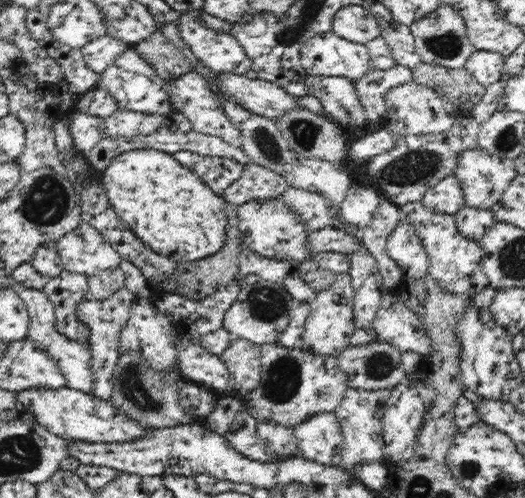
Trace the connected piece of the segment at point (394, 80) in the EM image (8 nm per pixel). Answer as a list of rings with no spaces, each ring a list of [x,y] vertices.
[[[395,64],[391,69],[376,70],[371,68],[366,77],[355,80],[355,90],[361,106],[368,113],[368,122],[379,124],[386,115],[386,94],[399,85],[412,82],[412,70],[403,65]]]

